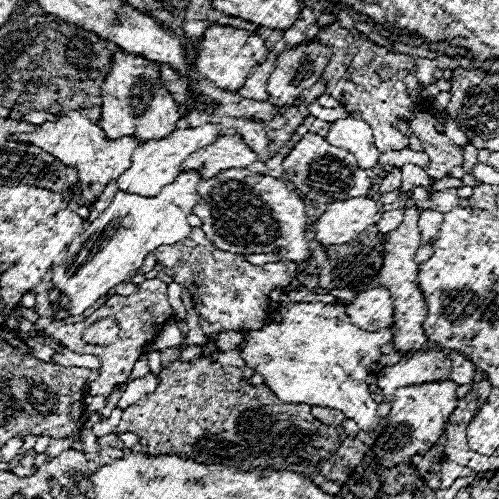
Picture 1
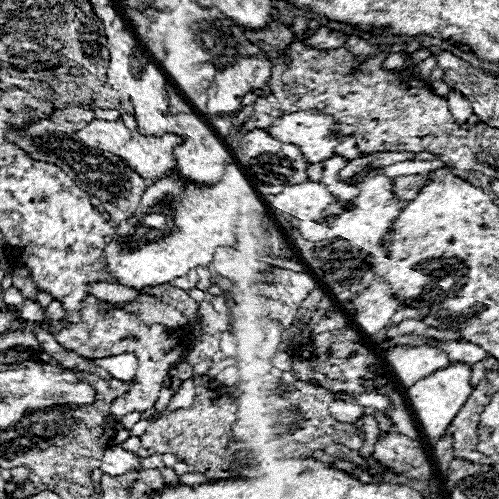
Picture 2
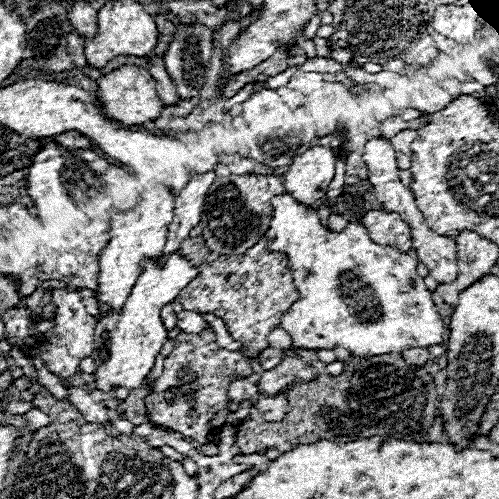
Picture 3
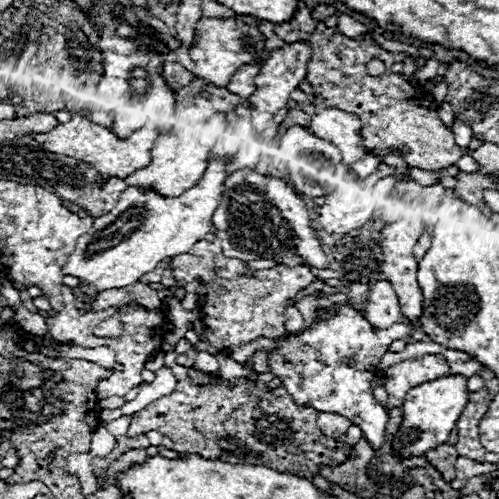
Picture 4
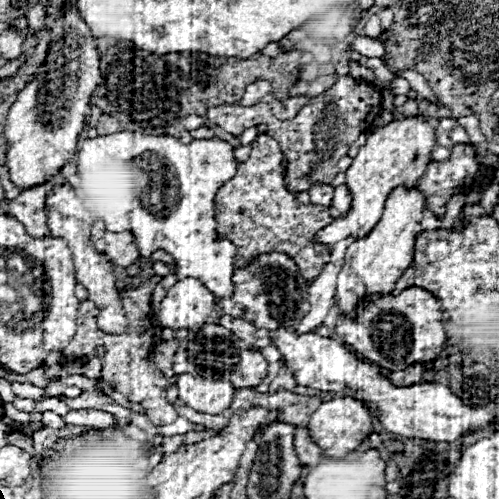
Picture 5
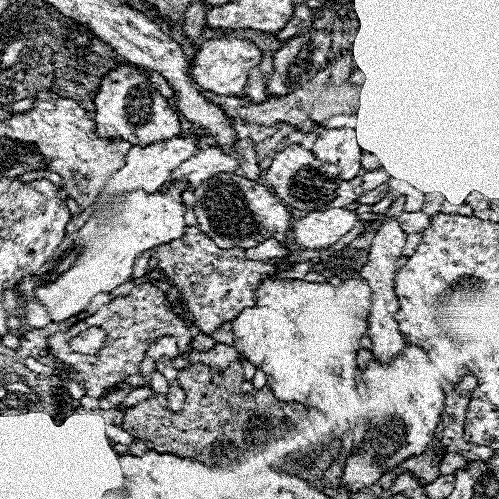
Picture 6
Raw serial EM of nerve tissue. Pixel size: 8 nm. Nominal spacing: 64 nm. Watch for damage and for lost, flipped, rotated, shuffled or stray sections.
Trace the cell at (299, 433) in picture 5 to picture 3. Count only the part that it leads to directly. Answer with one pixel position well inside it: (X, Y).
(168, 93)

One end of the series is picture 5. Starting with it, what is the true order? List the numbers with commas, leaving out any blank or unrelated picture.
5, 3, 6, 1, 4, 2

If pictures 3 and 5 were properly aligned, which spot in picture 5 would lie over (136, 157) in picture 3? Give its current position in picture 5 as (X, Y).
(347, 365)

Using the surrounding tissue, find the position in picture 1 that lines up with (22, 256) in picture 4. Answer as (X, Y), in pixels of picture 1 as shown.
(18, 263)

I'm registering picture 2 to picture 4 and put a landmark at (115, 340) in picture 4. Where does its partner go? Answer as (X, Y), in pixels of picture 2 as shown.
(140, 350)

